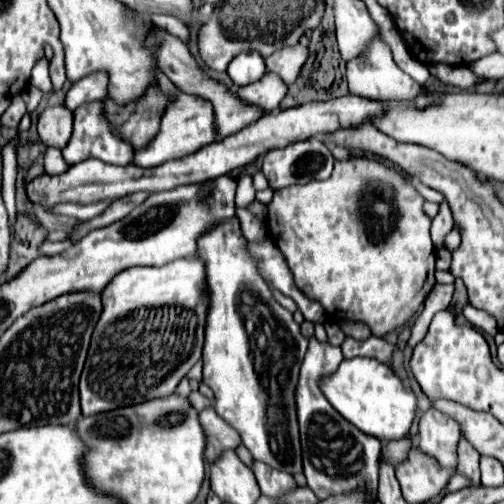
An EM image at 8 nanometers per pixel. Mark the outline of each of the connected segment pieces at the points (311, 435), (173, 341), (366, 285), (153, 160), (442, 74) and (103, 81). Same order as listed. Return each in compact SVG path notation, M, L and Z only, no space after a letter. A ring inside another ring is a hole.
M315 337L309 340L308 350L300 368L300 381L296 387L296 407L300 423L302 441L302 461L308 487L322 501L330 495L346 493L352 489L366 489L376 493L378 489L378 461L380 461L380 441L372 435L362 433L352 423L348 423L322 395L318 381L322 375L336 371L342 361L342 351L330 343L319 342Z
M184 257L162 267L124 269L102 291L102 303L104 309L80 375L82 415L172 395L180 379L202 357L208 311L204 263Z
M352 157L348 161L336 161L334 171L326 181L310 181L308 185L292 185L288 189L274 191L274 199L268 205L270 213L266 225L278 249L286 257L298 289L308 299L318 301L330 319L360 321L370 327L372 335L384 337L386 333L402 327L418 313L436 283L436 249L430 237L430 219L422 211L422 205L422 195L410 183L406 183L398 171L374 159ZM385 187L396 189L396 205L400 205L400 225L394 225L388 235L370 235L360 211L364 196Z
M156 69L156 83L170 97L170 101L164 111L162 127L160 127L158 135L144 149L134 153L134 163L140 167L158 167L170 159L182 159L186 155L196 153L198 149L202 149L204 145L208 145L216 139L214 113L212 113L212 105L208 105L206 99L180 91L160 69Z
M432 65L430 73L438 77L442 83L454 85L458 89L472 89L480 83L484 83L484 77L478 77L468 67L450 67L450 65Z
M104 71L86 75L84 79L76 81L70 87L70 91L66 93L66 99L64 99L64 107L74 111L88 101L102 101L106 97L106 85L108 85L108 75Z

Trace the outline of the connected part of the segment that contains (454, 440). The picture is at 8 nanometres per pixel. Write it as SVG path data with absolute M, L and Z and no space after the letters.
M430 407L418 423L418 435L416 445L424 453L432 455L442 467L456 467L458 455L456 445L460 439L460 425L452 421L446 413L440 413L438 409Z

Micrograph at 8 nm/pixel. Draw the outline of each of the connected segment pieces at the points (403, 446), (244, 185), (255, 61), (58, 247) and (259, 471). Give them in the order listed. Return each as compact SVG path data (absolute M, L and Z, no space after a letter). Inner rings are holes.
M410 439L388 441L388 443L384 445L384 449L382 449L382 455L384 455L384 459L386 459L386 461L390 461L390 463L398 465L400 461L404 461L404 459L406 459L406 455L408 455L410 447L412 447L412 441L410 441Z
M244 173L238 177L238 191L236 191L236 205L238 207L246 207L248 203L252 203L256 197L254 185L252 185L252 175Z
M246 51L234 57L234 61L228 65L228 75L236 87L244 87L248 83L256 83L260 77L264 77L266 67L264 59L256 51Z
M44 241L44 245L40 245L40 255L56 255L56 253L62 253L64 249L68 249L70 245L72 245L70 241L58 241L58 243Z
M254 461L252 471L256 475L260 491L268 497L280 497L282 493L288 493L296 487L290 473L280 473L278 469L272 469L270 465L264 465L262 461Z

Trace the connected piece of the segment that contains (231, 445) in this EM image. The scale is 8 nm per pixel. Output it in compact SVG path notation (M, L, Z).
M206 407L198 413L198 417L208 437L208 447L204 451L208 463L212 463L224 449L236 449L240 445L240 435L236 433L236 429L232 429L222 417L218 417L214 407Z

